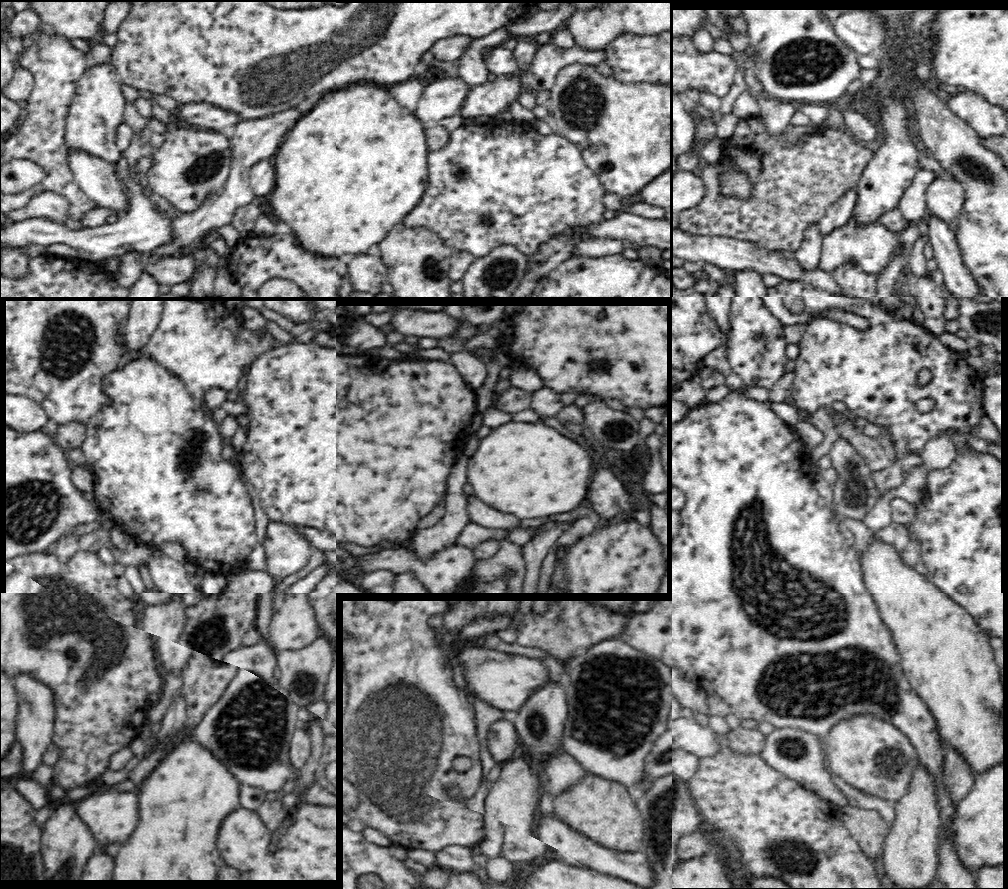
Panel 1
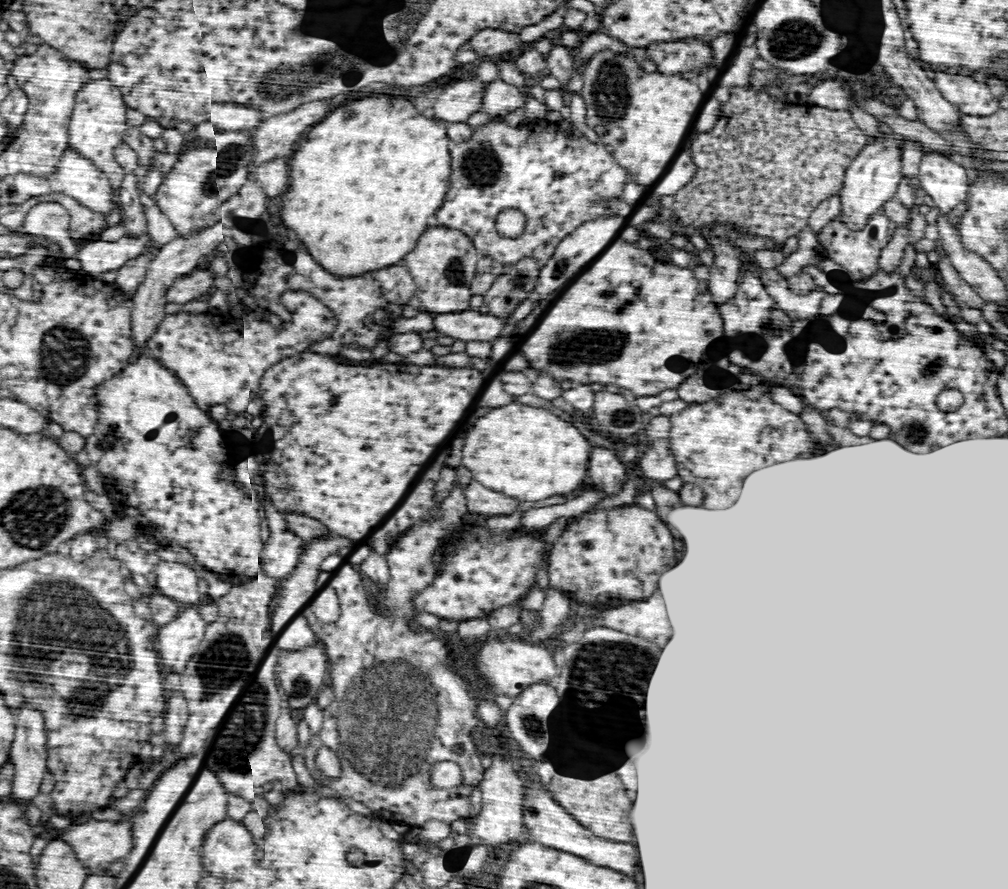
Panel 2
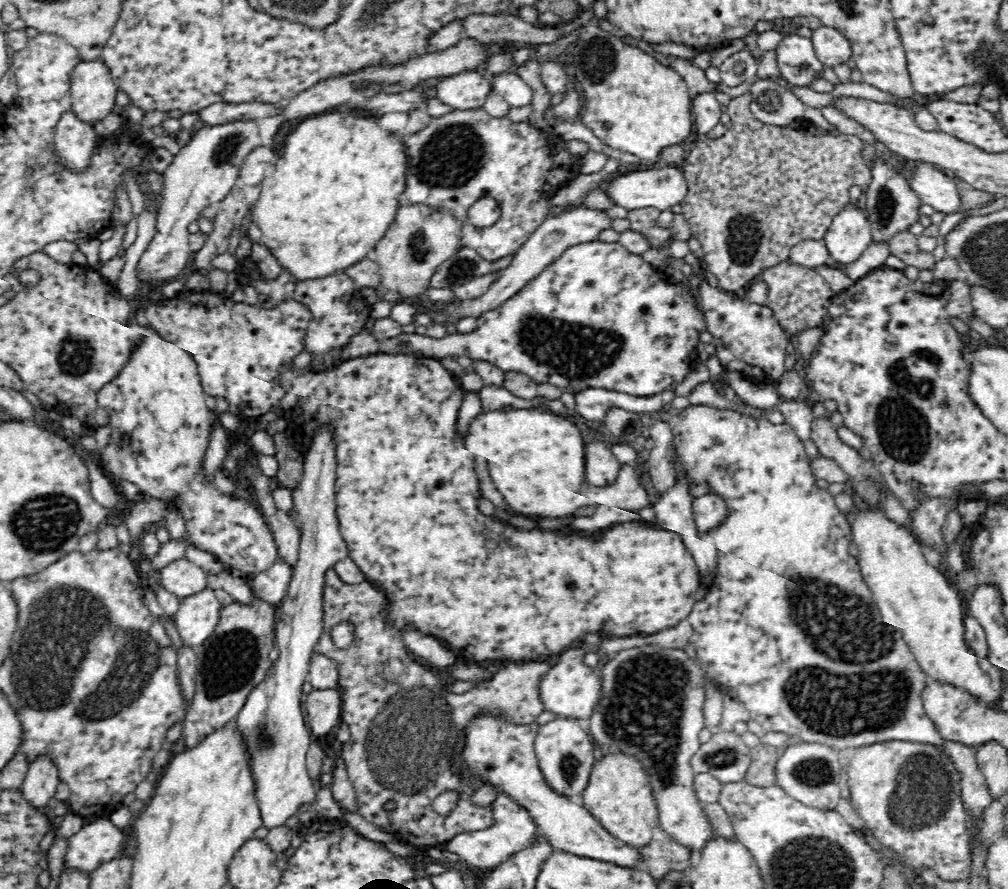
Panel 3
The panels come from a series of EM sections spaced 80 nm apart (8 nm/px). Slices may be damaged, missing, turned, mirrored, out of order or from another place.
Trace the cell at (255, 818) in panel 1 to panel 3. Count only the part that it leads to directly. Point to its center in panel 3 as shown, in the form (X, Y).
(254, 868)

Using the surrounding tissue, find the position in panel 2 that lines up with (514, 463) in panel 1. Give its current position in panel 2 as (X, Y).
(512, 446)

